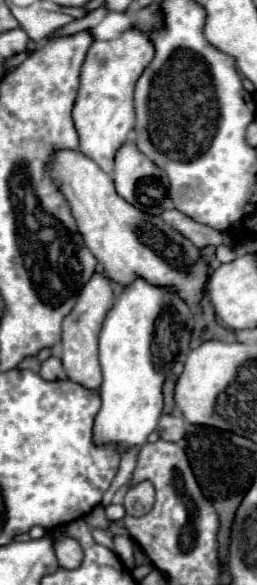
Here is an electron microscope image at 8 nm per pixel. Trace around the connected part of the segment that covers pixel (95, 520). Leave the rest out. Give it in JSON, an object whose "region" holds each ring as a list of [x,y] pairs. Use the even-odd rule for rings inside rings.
{"region":[[[94,507],[90,517],[86,519],[86,523],[92,527],[92,529],[108,529],[110,527],[110,521],[106,519],[106,513],[102,507]]]}

